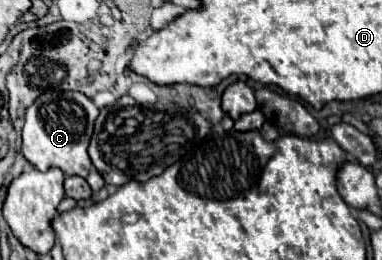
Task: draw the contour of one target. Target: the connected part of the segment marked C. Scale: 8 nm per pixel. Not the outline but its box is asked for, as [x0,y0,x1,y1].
[22,91,98,177]

